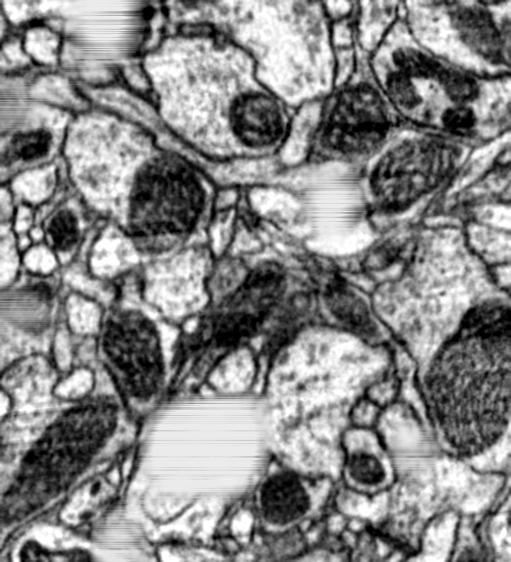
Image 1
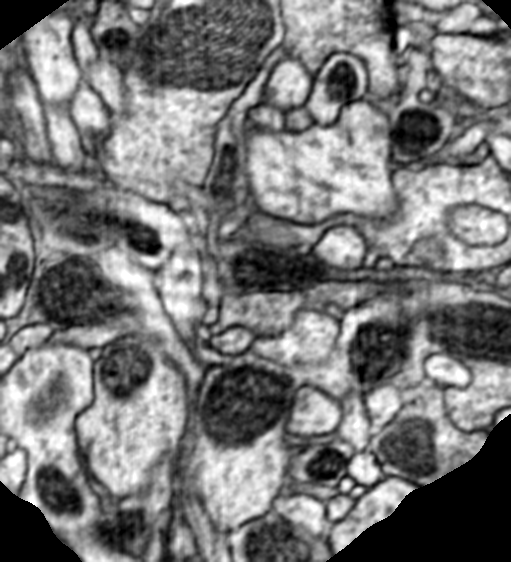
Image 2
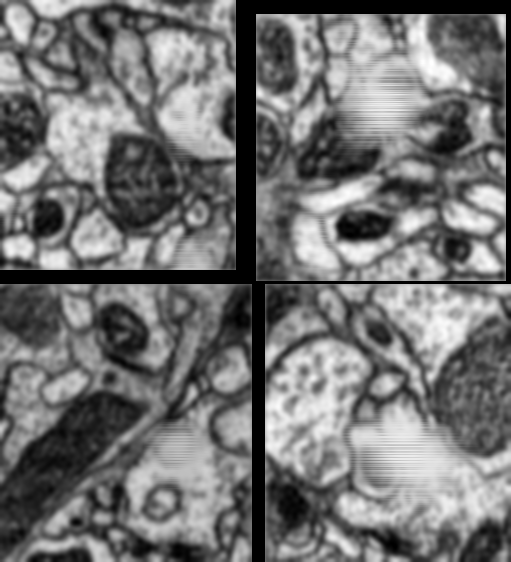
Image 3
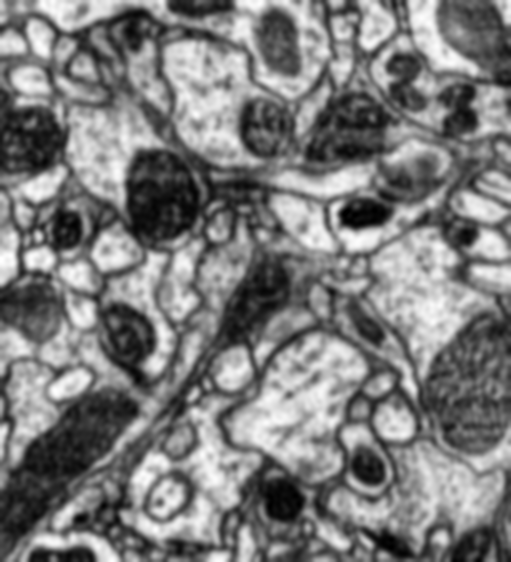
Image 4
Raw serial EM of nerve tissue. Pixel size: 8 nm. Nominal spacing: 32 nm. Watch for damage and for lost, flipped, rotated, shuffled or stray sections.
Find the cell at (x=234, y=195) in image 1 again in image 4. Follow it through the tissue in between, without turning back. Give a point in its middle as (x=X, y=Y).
(x=219, y=203)

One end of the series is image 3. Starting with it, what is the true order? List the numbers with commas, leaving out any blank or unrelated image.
3, 4, 2, 1

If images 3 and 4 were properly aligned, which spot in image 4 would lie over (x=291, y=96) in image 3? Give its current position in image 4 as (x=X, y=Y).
(x=297, y=82)

